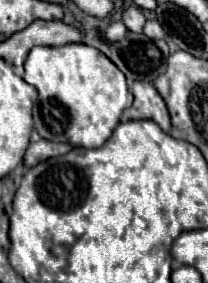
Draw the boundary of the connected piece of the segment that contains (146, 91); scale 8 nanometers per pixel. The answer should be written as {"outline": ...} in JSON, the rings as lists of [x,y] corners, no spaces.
{"outline":[[[137,81],[131,87],[131,93],[135,97],[133,105],[129,109],[125,109],[123,113],[123,121],[129,119],[151,119],[155,121],[165,133],[169,133],[171,129],[171,121],[169,121],[169,113],[165,107],[163,97],[157,93],[157,89],[151,83],[145,81]]]}

